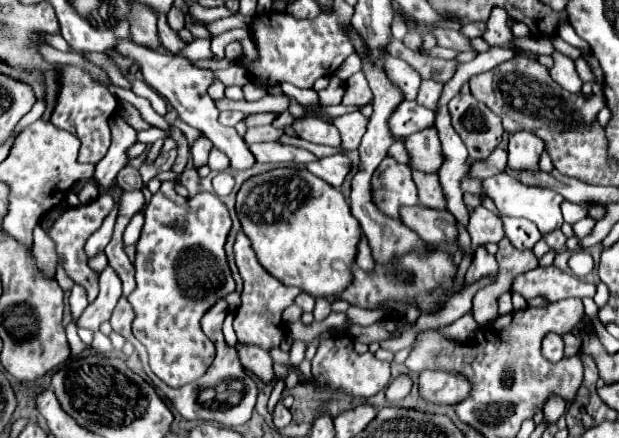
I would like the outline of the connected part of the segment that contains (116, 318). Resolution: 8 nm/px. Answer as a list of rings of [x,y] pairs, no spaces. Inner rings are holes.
[[[122,297],[122,299],[118,301],[112,317],[110,317],[112,329],[114,329],[116,333],[120,333],[122,337],[126,337],[126,341],[130,341],[130,343],[136,347],[138,355],[142,355],[142,359],[144,359],[144,363],[146,363],[146,349],[144,349],[144,347],[136,341],[136,337],[132,335],[132,327],[130,327],[132,321],[134,321],[134,311],[132,311],[130,303],[126,301],[126,297]]]

